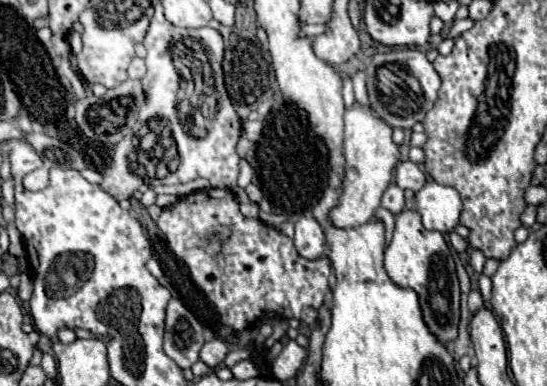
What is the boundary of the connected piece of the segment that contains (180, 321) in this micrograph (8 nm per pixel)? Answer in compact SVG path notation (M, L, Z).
M172 298L166 310L164 352L180 368L190 368L198 360L202 344L204 344L202 324L178 298Z

